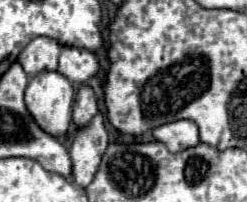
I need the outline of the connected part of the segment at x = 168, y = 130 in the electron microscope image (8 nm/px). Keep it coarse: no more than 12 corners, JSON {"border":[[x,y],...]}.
{"border":[[177,120],[157,130],[153,138],[169,152],[199,144],[197,126]]}

